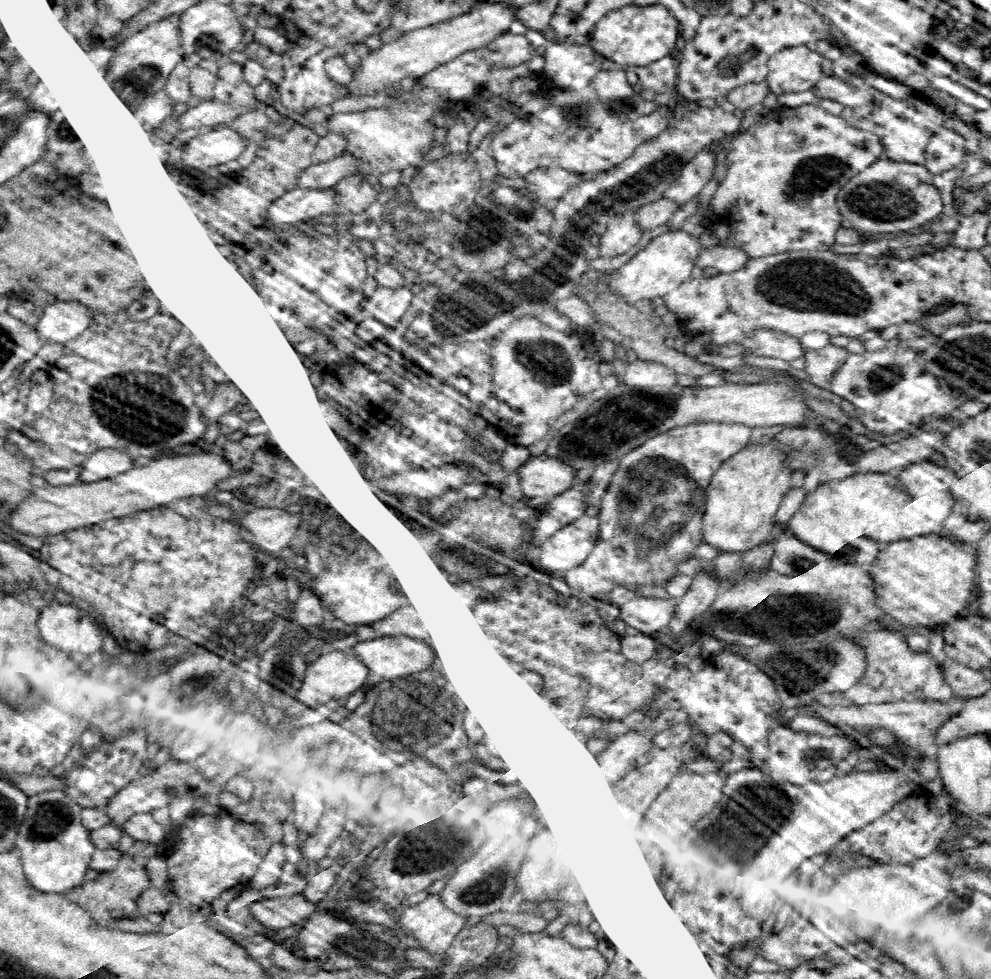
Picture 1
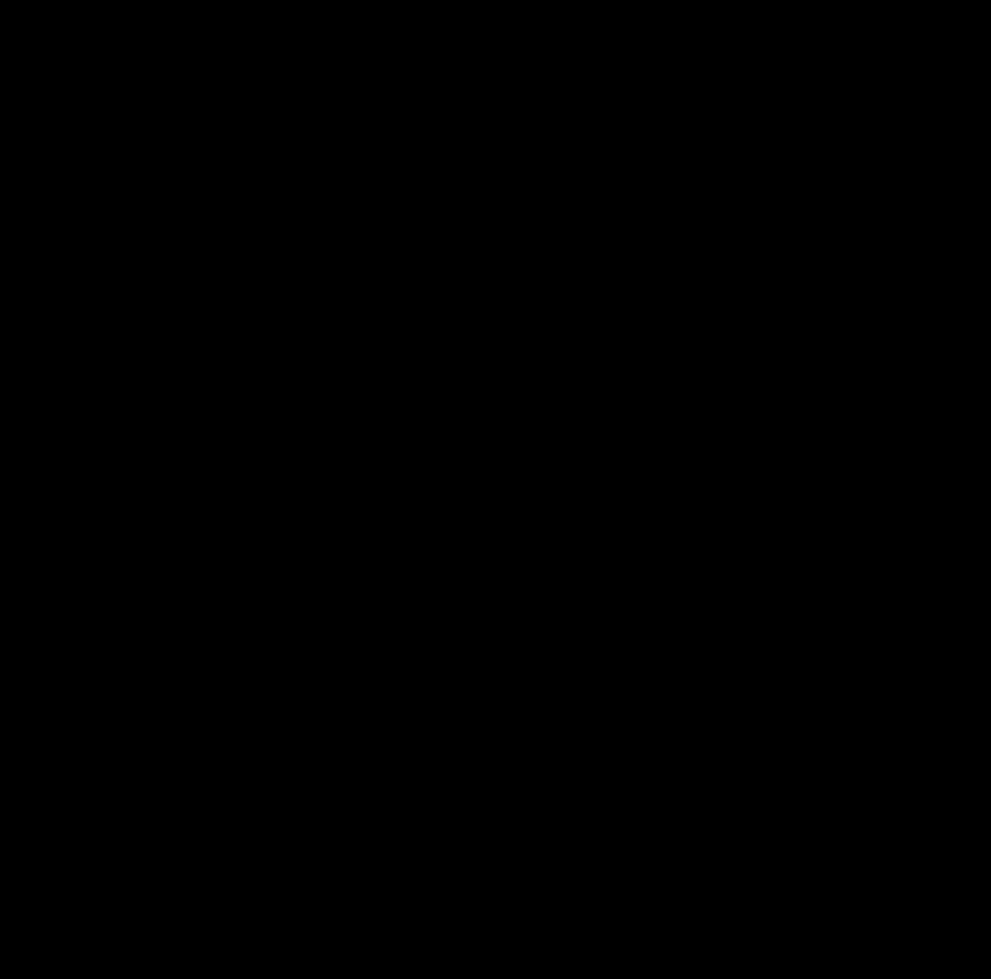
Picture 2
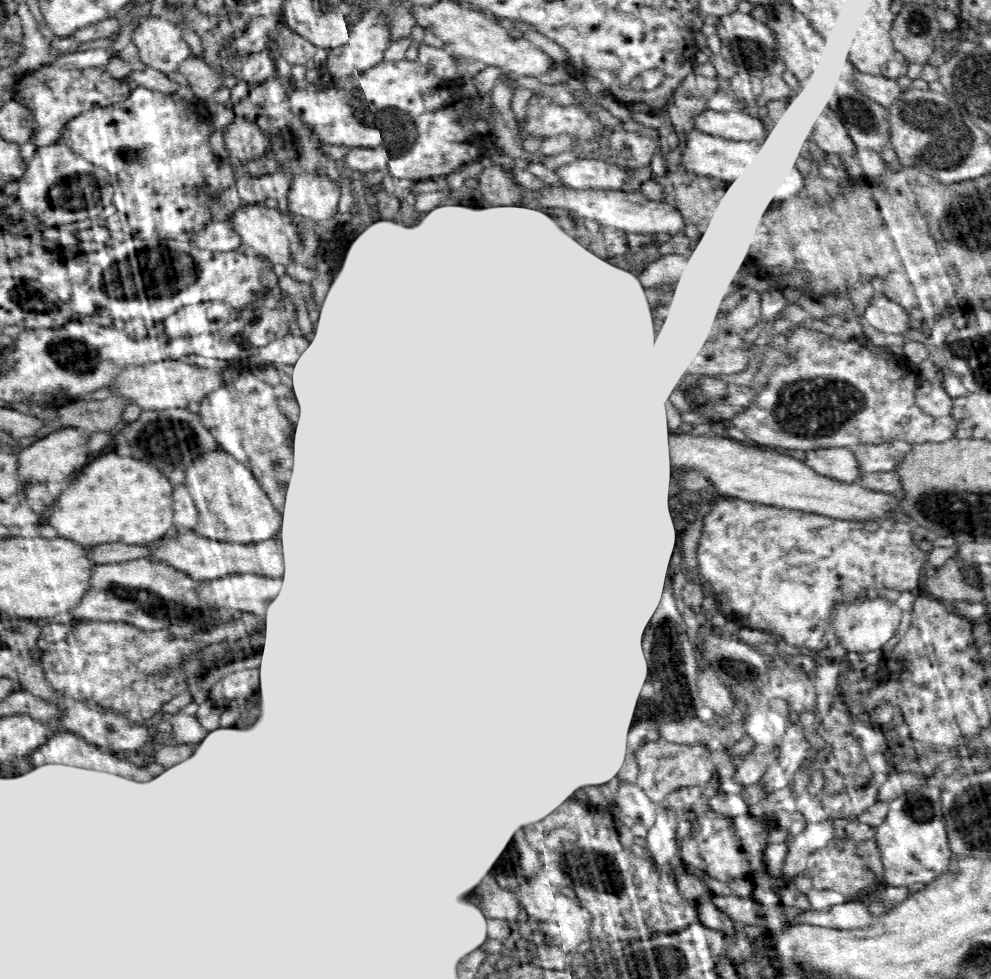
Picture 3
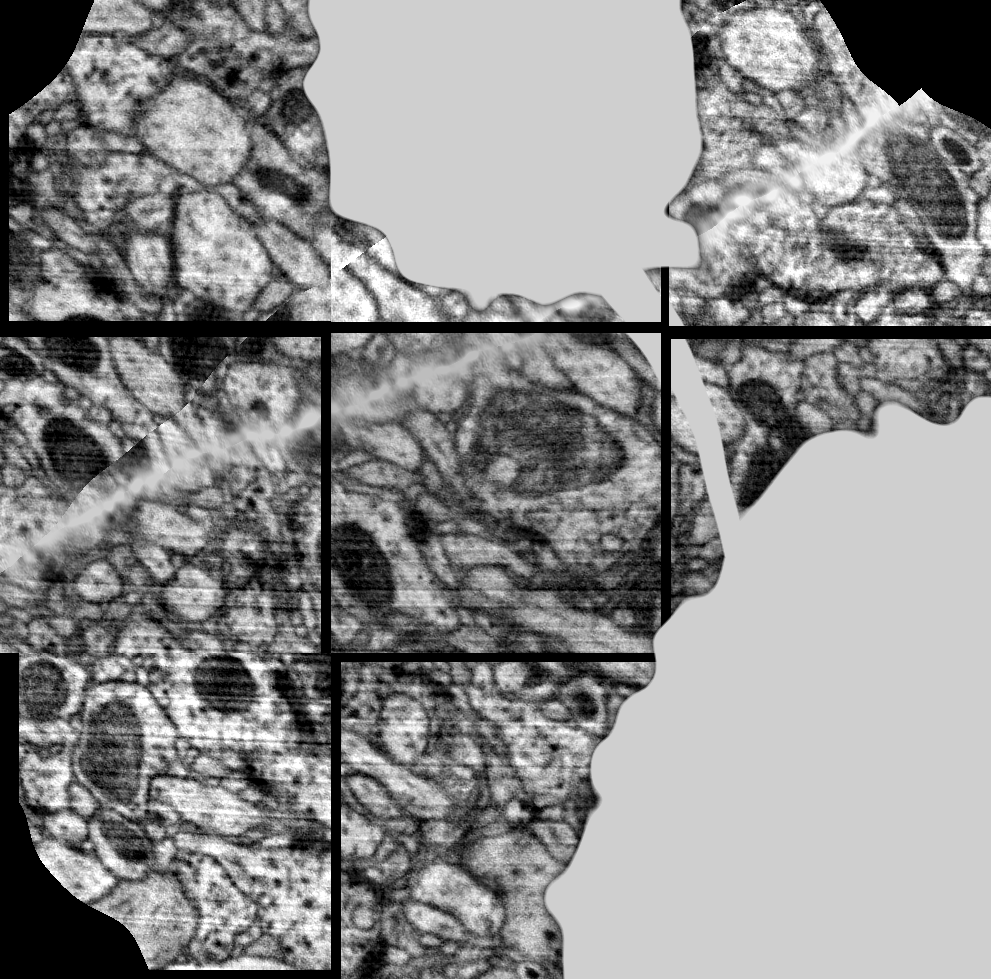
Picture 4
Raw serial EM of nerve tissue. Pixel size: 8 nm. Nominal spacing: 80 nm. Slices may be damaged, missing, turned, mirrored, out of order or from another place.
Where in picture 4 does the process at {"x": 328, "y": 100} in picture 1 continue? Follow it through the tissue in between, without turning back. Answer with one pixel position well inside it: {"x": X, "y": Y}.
{"x": 307, "y": 896}

